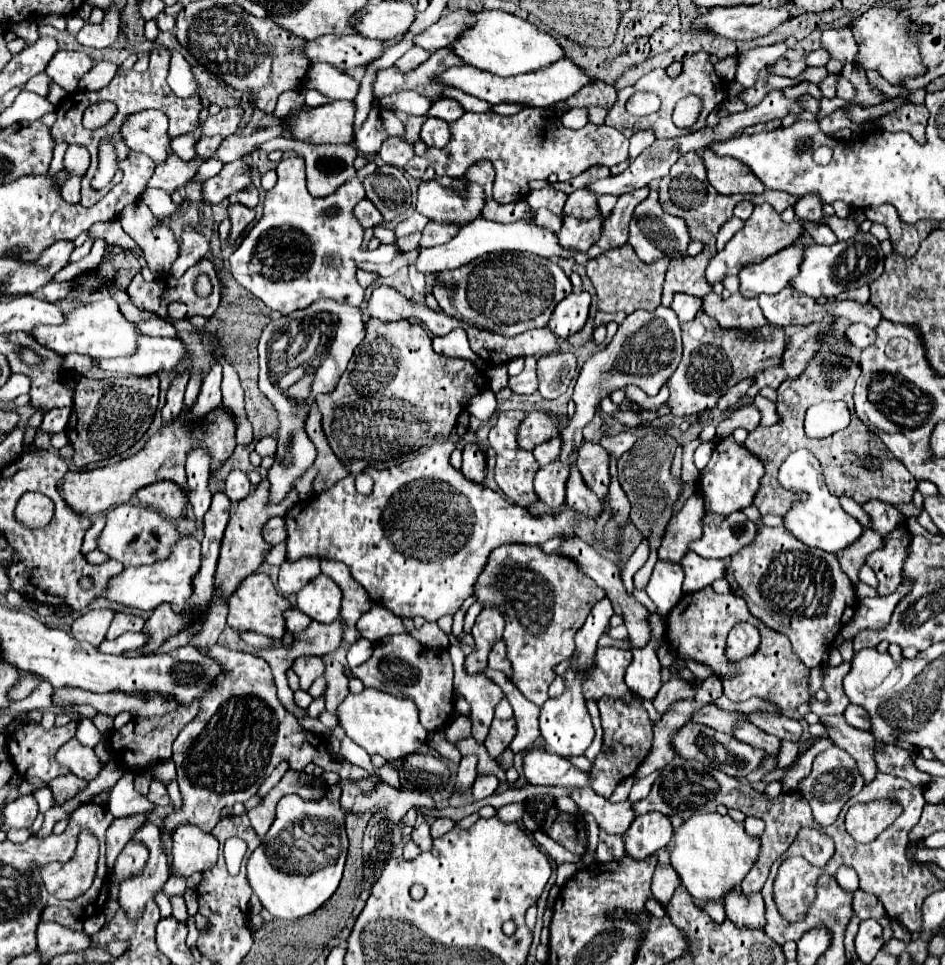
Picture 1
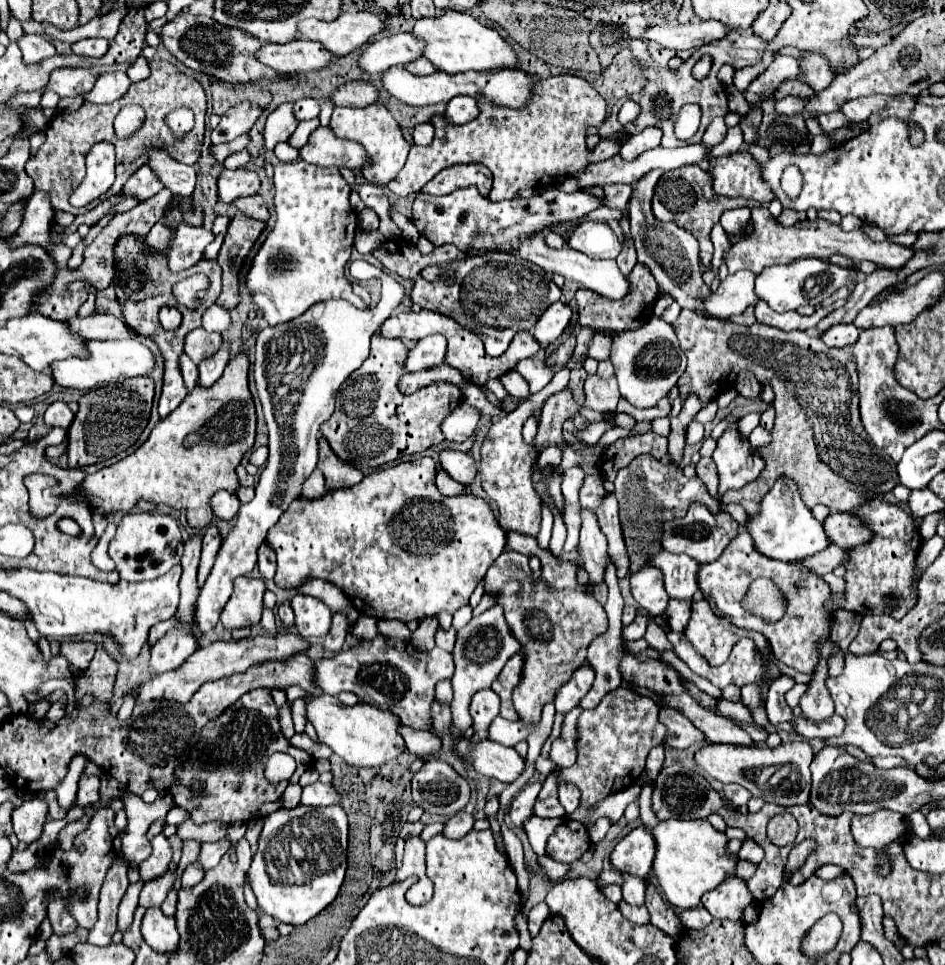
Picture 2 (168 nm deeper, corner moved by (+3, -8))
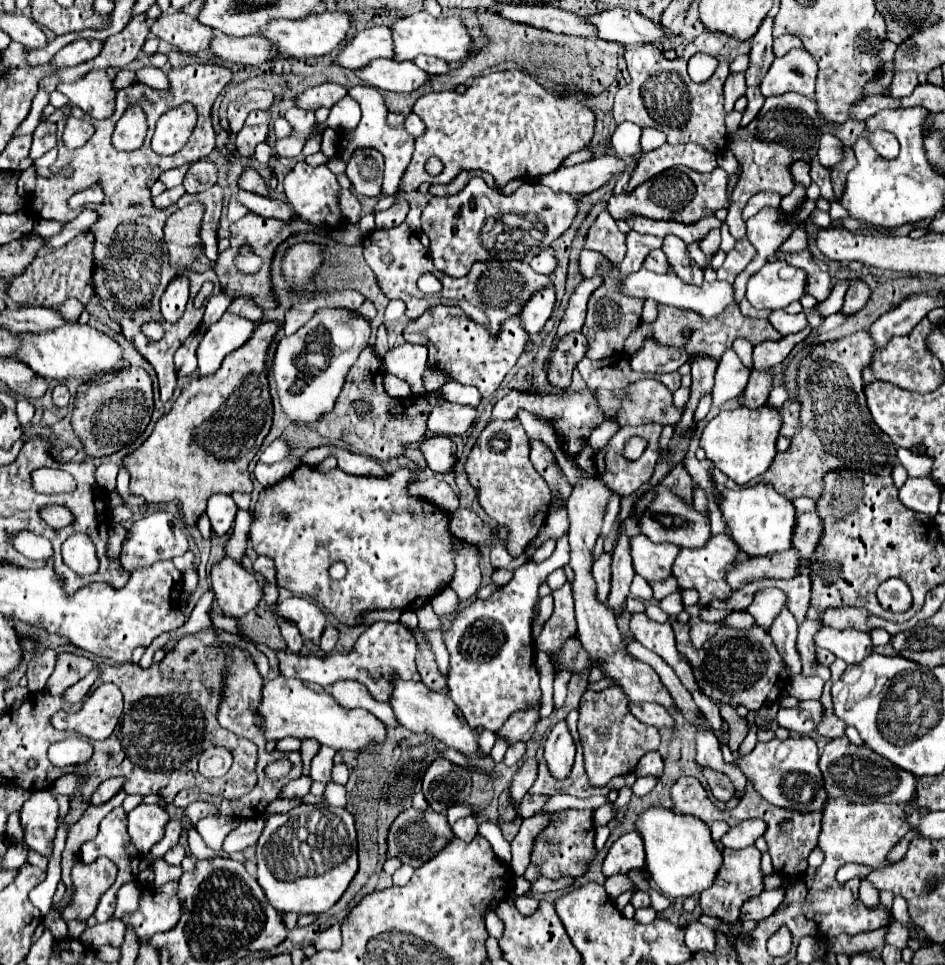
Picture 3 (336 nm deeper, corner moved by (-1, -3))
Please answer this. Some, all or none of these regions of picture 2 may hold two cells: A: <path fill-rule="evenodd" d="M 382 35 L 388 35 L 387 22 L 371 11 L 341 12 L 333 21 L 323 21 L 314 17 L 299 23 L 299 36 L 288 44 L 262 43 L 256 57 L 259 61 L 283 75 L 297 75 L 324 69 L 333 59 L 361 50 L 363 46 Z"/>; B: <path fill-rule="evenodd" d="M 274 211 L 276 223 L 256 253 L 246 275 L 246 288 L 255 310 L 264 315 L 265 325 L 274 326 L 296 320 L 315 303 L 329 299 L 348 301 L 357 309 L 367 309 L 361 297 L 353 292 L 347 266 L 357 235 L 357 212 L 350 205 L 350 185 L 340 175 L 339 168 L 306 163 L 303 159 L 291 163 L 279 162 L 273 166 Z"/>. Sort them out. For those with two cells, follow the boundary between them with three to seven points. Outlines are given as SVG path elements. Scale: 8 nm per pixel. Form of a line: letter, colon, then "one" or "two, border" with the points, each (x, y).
A: two, border (298, 37), (317, 40), (337, 56)
B: one

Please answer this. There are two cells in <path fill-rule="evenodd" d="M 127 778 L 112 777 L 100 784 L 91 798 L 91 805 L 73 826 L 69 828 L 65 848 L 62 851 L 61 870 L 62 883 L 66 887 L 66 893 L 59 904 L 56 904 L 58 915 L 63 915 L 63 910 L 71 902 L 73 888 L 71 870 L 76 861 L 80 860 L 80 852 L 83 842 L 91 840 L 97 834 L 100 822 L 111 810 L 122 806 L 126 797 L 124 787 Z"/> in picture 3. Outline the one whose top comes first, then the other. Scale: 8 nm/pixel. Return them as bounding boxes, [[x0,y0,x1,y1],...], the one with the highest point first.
[[91,777,125,805],[56,791,126,915]]

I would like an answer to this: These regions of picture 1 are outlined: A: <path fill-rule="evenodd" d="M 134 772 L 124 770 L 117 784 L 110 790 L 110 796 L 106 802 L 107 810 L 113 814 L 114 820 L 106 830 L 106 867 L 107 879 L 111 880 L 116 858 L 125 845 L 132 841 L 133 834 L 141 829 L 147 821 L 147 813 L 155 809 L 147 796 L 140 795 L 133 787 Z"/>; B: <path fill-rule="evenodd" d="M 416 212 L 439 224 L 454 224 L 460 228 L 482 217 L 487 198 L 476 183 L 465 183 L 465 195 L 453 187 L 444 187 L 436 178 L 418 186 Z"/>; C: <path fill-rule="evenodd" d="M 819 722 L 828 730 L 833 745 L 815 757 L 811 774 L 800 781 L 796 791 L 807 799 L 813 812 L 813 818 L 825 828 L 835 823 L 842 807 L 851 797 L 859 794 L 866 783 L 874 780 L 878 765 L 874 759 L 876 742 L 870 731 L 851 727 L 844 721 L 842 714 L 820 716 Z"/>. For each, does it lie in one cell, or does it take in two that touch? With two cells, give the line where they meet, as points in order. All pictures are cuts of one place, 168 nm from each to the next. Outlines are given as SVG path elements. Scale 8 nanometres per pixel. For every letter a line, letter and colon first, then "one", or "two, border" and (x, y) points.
A: two, border (146, 814), (140, 813), (114, 818)
B: one
C: two, border (833, 744), (842, 748), (855, 761), (855, 766), (866, 782)

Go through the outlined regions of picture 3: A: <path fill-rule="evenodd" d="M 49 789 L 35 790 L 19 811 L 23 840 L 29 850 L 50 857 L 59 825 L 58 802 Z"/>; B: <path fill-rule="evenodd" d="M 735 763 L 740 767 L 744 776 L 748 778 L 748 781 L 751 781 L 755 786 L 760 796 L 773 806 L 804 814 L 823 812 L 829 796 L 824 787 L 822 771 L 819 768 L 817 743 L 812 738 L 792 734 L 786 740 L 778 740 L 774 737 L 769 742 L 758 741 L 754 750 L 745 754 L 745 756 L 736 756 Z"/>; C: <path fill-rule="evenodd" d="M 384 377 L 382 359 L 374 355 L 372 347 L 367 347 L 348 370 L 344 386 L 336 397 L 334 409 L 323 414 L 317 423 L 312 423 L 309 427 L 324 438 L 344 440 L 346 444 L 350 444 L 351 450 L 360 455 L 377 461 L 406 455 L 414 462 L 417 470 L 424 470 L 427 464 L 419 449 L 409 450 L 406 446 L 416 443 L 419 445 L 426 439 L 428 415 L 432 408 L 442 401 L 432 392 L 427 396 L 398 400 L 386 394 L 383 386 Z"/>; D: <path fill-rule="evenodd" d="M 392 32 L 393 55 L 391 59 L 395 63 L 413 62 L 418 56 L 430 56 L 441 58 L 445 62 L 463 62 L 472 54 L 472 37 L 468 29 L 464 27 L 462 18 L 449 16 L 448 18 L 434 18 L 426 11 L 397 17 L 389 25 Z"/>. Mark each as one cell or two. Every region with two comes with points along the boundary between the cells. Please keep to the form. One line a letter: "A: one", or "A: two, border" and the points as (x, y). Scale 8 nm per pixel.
A: one
B: one
C: one
D: one

